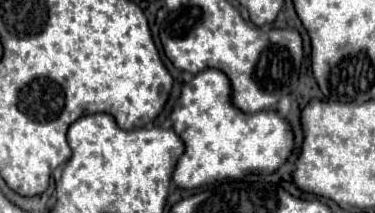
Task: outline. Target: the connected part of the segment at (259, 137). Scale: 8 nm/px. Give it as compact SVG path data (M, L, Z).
M215 68L203 70L195 74L191 82L183 84L181 94L169 114L173 122L173 130L185 144L185 152L181 154L173 170L173 182L179 188L197 188L215 180L241 178L245 174L255 174L255 172L269 174L269 172L275 172L289 158L291 148L293 148L293 134L291 134L289 124L275 110L245 114L231 104L229 96L231 96L229 80L221 70L215 70Z

